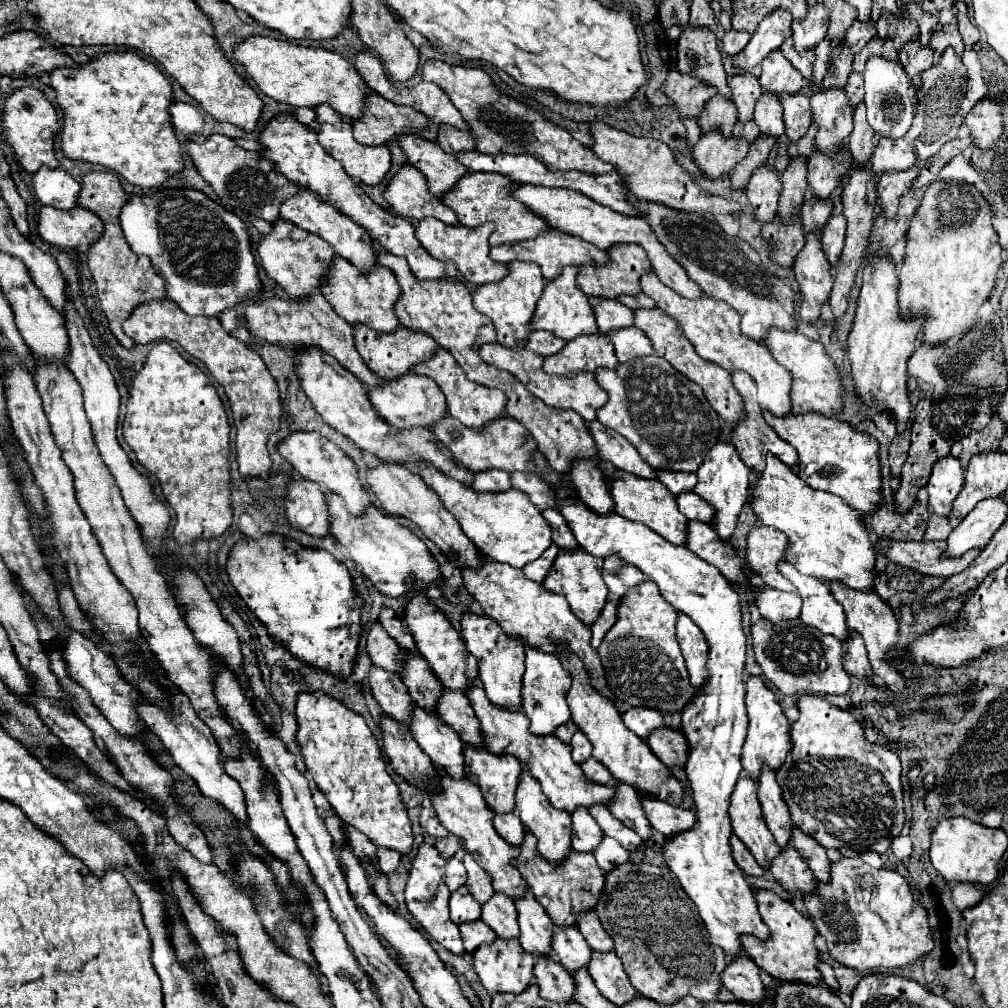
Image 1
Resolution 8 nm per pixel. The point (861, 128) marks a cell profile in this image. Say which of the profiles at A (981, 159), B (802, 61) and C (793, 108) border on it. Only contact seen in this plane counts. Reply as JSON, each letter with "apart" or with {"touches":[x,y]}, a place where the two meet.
{"A":"apart","B":"apart","C":"apart"}

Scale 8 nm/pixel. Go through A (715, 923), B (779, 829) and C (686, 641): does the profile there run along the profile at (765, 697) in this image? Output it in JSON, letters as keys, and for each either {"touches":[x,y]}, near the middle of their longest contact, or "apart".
{"A":{"touches":[747,726]},"B":{"touches":[763,770]},"C":"apart"}

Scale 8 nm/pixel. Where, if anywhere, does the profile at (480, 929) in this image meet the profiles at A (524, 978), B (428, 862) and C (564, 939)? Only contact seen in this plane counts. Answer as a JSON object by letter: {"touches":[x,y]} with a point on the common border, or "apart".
{"A":{"touches":[484,943]},"B":{"touches":[461,938]},"C":"apart"}

